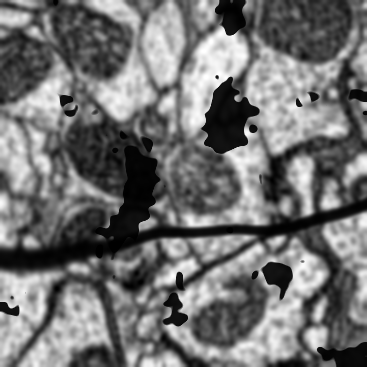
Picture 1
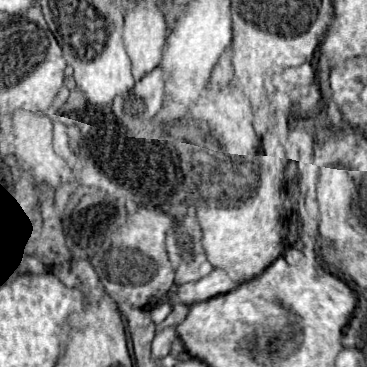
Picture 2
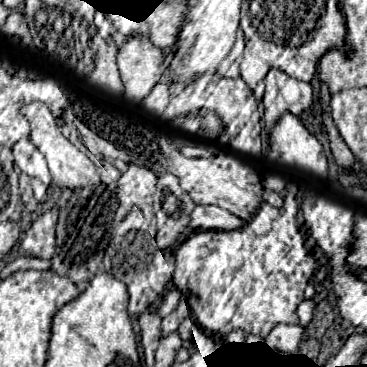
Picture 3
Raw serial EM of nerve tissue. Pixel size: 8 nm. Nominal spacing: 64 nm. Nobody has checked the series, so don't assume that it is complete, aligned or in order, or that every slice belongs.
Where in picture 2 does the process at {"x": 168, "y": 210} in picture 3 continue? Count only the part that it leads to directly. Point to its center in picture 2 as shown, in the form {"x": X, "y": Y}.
{"x": 188, "y": 258}

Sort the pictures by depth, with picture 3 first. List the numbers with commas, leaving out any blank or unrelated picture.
3, 2, 1

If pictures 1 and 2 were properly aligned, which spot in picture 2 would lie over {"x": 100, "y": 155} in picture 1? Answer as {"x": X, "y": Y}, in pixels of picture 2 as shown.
{"x": 116, "y": 148}

